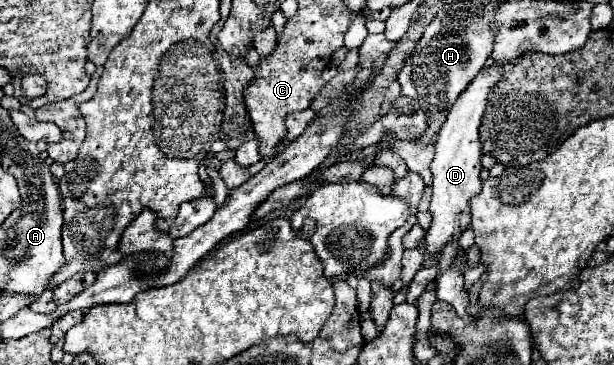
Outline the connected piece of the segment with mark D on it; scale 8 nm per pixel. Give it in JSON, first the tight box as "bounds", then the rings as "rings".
{"bounds":[426,54,524,254],"rings":[[[518,54],[518,58],[514,60],[494,60],[490,64],[486,64],[482,68],[482,72],[478,72],[478,76],[474,76],[474,80],[466,86],[466,90],[458,96],[458,100],[454,102],[454,106],[448,112],[446,122],[442,124],[440,132],[438,132],[438,140],[436,140],[436,154],[432,160],[432,202],[430,202],[430,214],[432,214],[432,226],[426,234],[426,248],[430,254],[440,254],[444,244],[448,240],[452,240],[454,236],[458,236],[462,230],[466,230],[466,226],[470,224],[470,206],[468,200],[472,196],[476,196],[482,188],[482,180],[480,180],[480,158],[482,158],[482,144],[480,144],[480,124],[482,124],[482,116],[486,112],[486,104],[488,104],[488,94],[494,88],[494,84],[498,84],[498,80],[502,80],[504,66],[514,66],[518,64],[518,60],[522,60],[524,54]]]}

